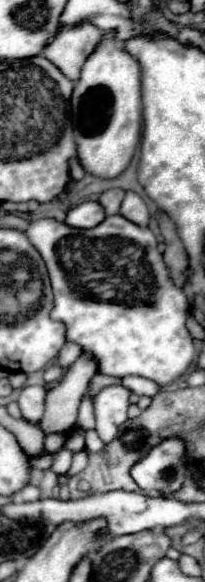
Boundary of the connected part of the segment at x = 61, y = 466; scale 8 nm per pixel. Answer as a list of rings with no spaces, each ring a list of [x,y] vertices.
[[[61,449],[55,457],[55,463],[53,463],[53,471],[55,473],[67,473],[69,467],[71,467],[71,461],[73,461],[73,453],[69,449]]]

